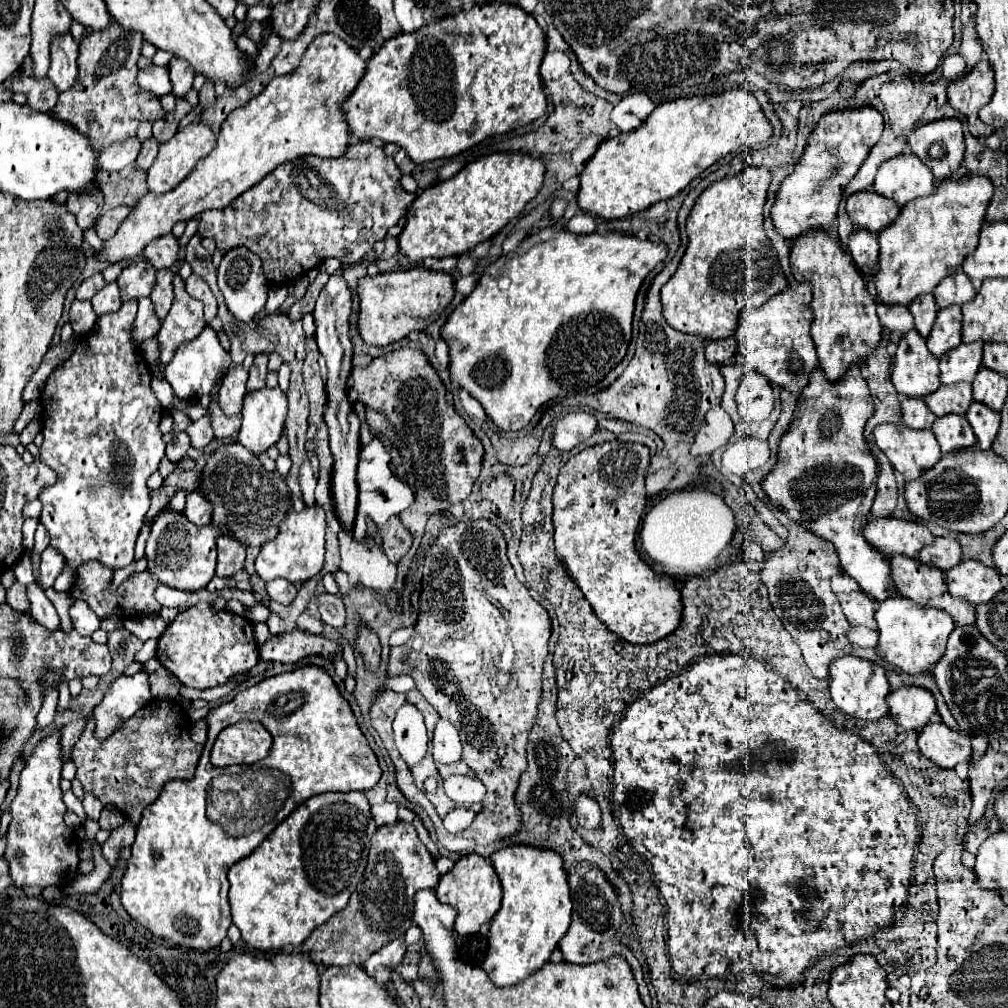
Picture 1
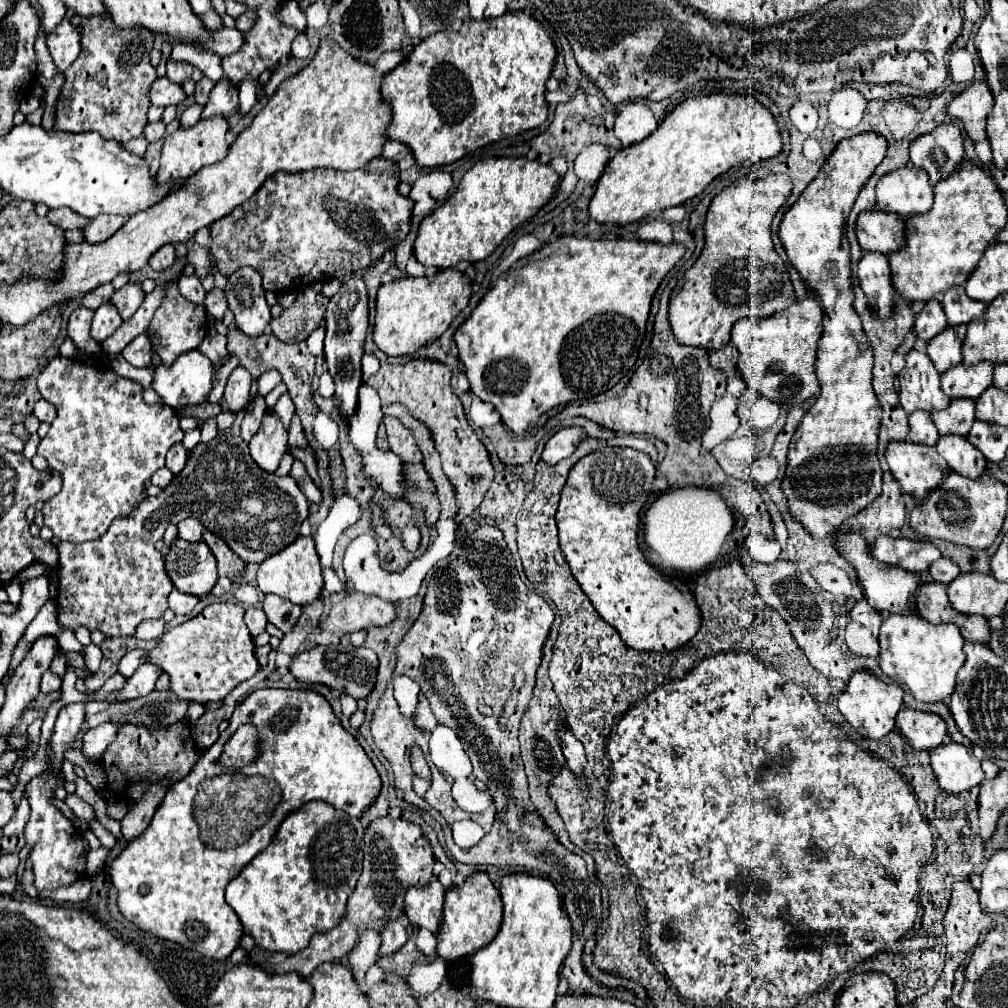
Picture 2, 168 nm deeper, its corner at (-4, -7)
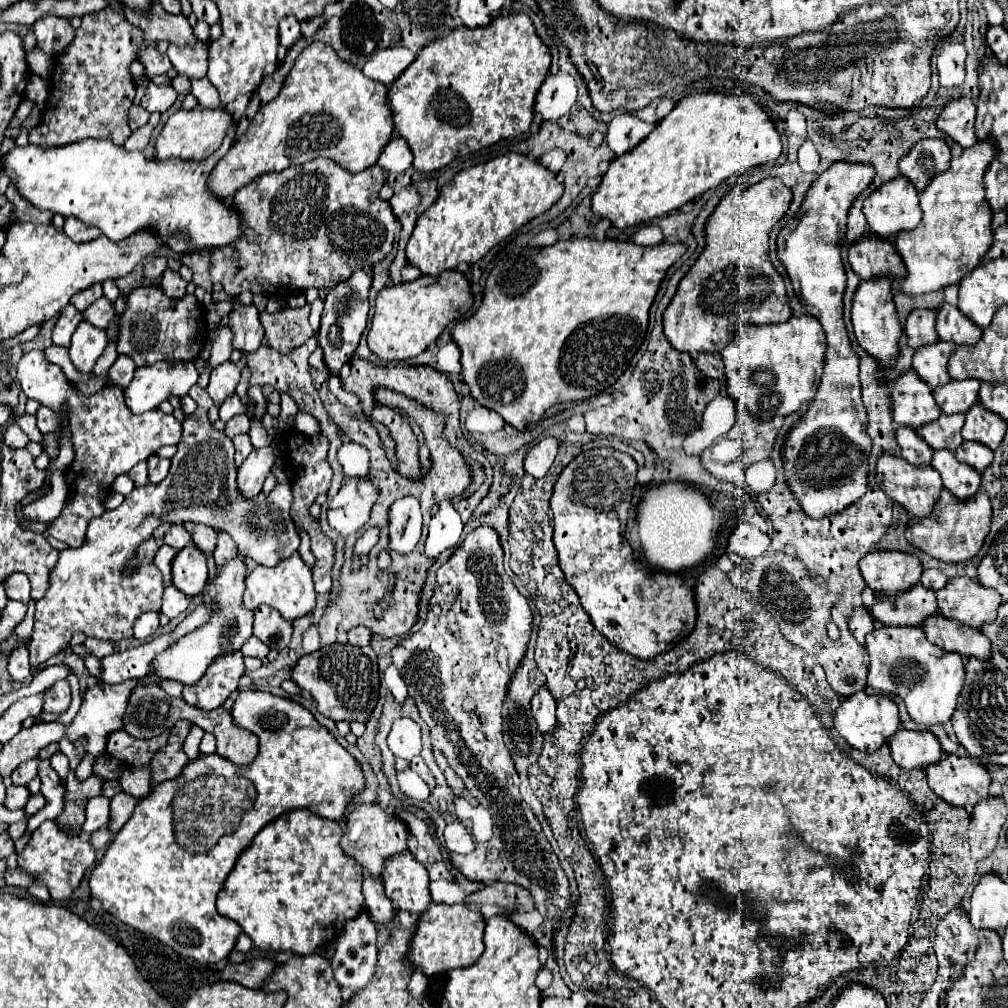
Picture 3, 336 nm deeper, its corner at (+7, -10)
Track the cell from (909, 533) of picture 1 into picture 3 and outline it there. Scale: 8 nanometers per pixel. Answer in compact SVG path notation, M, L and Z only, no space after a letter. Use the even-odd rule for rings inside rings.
M880 549L862 557L860 571L874 593L896 595L920 581L922 563L916 555Z

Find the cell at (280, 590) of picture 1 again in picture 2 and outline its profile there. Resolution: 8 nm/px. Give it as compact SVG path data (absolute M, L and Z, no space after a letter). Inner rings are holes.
M269 594L265 596L265 602L263 602L263 610L269 618L269 622L273 626L277 626L281 632L291 632L301 616L301 606L295 606L291 602L287 602L285 598L279 598L275 594Z

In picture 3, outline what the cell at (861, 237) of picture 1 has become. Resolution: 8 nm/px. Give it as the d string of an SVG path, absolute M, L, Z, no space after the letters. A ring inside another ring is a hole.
M880 277L880 281L860 281L852 301L852 323L854 323L854 333L858 343L870 355L874 355L882 363L882 367L888 367L898 355L898 339L902 335L888 277Z

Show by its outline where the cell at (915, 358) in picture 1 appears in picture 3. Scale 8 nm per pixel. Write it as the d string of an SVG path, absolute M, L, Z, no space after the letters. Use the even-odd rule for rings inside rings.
M912 369L894 379L892 417L898 425L908 425L914 429L940 417L932 389L928 389L928 385L924 385L924 381L920 381L920 377L912 373Z

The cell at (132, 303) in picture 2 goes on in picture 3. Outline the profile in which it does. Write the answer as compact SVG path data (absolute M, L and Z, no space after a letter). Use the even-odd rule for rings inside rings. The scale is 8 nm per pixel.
M100 297L92 307L88 307L84 313L84 321L96 325L96 327L108 327L112 323L112 317L116 317L114 305L112 301L108 301L106 297Z

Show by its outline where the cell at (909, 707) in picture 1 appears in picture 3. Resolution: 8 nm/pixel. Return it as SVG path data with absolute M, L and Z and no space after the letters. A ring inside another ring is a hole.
M896 731L890 741L892 759L904 769L924 769L940 759L940 743L932 731Z

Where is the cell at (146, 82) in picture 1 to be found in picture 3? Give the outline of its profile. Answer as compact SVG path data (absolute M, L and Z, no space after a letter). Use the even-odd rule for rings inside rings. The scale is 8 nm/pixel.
M150 85L142 97L142 107L150 113L166 111L176 101L176 91L172 85Z

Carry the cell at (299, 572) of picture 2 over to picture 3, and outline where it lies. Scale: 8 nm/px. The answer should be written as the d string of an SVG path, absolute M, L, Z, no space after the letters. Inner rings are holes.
M298 551L292 553L292 557L288 557L286 561L280 561L280 565L274 565L274 567L258 565L246 577L244 583L246 583L246 589L244 589L246 609L256 609L258 605L266 603L266 605L274 607L276 611L280 611L284 619L294 621L298 617L308 615L316 605L316 591L314 591L314 583L312 583L312 573L310 573L310 567L302 561Z

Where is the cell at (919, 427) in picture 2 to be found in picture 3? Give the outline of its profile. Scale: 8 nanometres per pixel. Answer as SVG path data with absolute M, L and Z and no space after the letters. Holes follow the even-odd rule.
M900 427L896 431L896 437L898 437L898 445L902 449L902 457L908 463L928 465L932 461L932 449L928 449L928 445L924 445L924 441L920 441L920 435L916 433L916 429Z

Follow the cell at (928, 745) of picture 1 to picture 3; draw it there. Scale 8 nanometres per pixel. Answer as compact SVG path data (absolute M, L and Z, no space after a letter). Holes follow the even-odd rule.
M944 755L938 765L926 769L930 789L950 805L966 807L990 797L990 775L986 767L972 757Z

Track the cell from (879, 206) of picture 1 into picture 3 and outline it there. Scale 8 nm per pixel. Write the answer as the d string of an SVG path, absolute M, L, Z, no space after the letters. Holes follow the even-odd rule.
M864 237L848 249L848 261L860 279L874 275L906 275L902 257L898 255L892 241L880 241L880 237Z

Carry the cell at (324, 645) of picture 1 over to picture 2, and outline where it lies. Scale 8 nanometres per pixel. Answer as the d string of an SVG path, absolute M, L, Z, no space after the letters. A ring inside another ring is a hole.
M315 646L311 650L305 650L297 656L293 656L291 666L289 666L291 674L297 680L325 684L331 690L353 696L355 700L367 698L373 692L375 680L377 680L377 668L379 668L377 654L365 646L357 646L357 648L343 646L343 652L341 652L341 646Z

